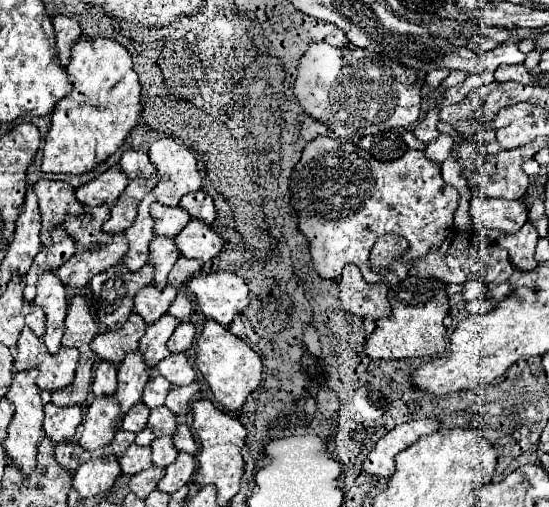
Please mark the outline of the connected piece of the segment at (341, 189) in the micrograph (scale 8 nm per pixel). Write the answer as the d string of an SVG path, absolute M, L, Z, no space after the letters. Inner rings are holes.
M316 137L304 147L302 159L294 167L290 179L290 203L298 215L298 227L308 237L314 269L324 279L340 277L342 267L346 263L358 265L362 277L368 283L384 281L386 285L394 285L406 279L410 261L422 257L430 249L438 249L442 241L454 231L454 211L458 209L458 199L460 199L458 191L444 183L440 173L440 163L428 159L424 151L408 149L400 159L382 163L370 157L370 153L366 153L358 145L354 147L354 143L344 143L340 139L330 139L330 137ZM386 233L398 233L406 237L408 251L388 269L376 273L370 269L368 257L376 239Z

